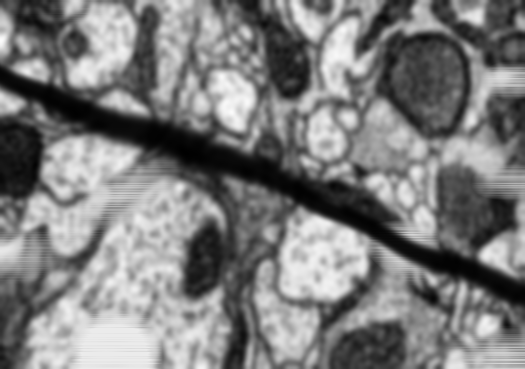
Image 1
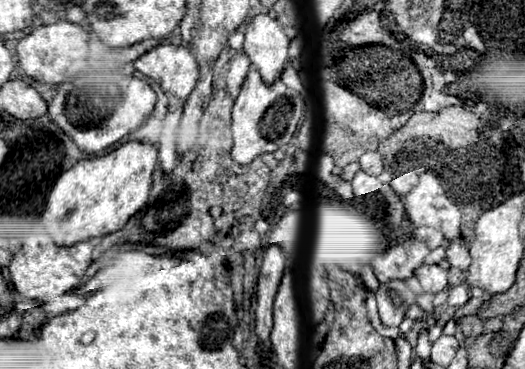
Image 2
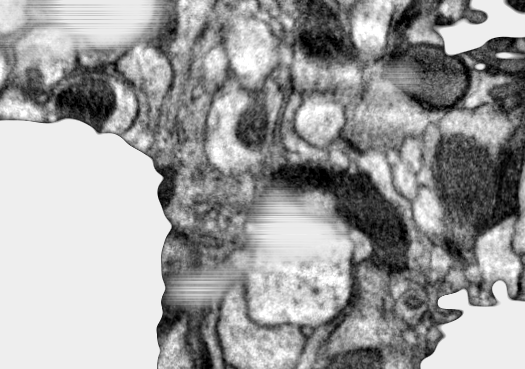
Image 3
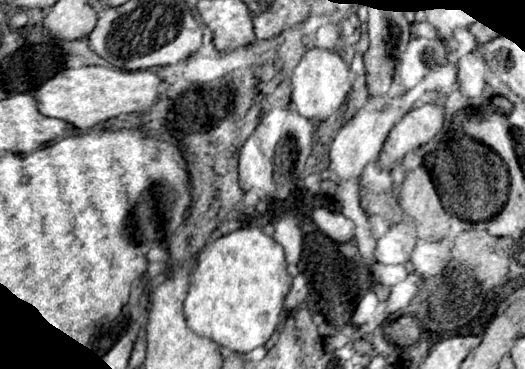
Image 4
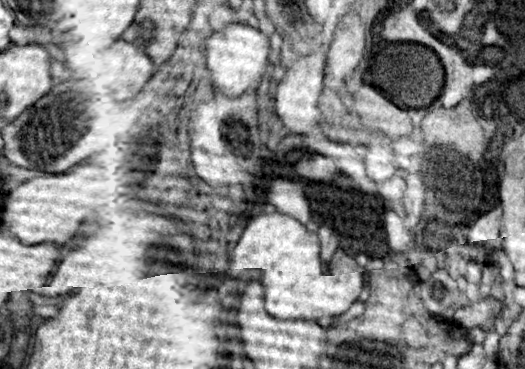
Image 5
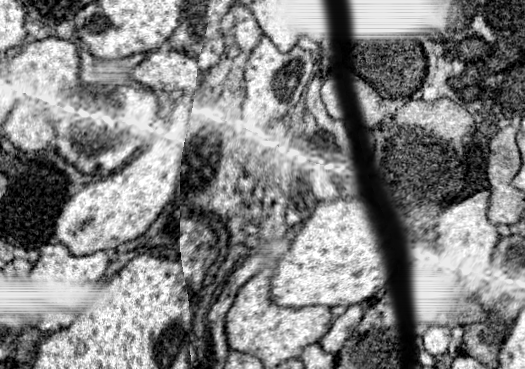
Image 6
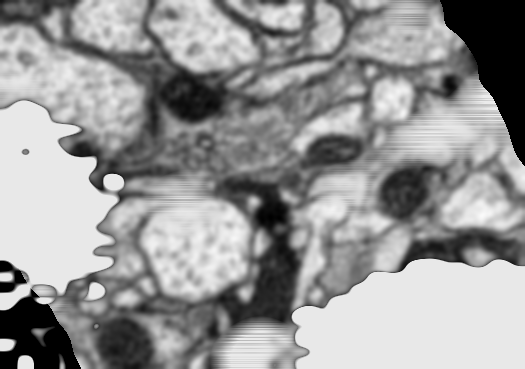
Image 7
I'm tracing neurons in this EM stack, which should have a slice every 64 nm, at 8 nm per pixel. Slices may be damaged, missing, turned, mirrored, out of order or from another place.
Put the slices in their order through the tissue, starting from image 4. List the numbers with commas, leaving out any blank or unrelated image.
4, 5, 1, 3, 6, 2, 7

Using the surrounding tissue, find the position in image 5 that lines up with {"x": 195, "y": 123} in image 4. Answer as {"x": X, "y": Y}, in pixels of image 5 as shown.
{"x": 138, "y": 172}

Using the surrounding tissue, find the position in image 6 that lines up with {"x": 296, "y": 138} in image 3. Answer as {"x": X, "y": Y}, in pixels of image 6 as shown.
{"x": 319, "y": 103}

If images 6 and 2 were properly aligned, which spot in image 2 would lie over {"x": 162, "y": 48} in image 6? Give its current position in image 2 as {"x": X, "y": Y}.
{"x": 166, "y": 41}

